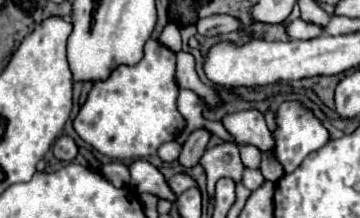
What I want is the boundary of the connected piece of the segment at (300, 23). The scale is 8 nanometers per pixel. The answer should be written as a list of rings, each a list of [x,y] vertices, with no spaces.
[[[292,20],[286,24],[286,32],[290,38],[294,40],[310,40],[310,38],[316,38],[322,34],[322,28],[316,26],[316,24],[308,24],[304,20]]]

